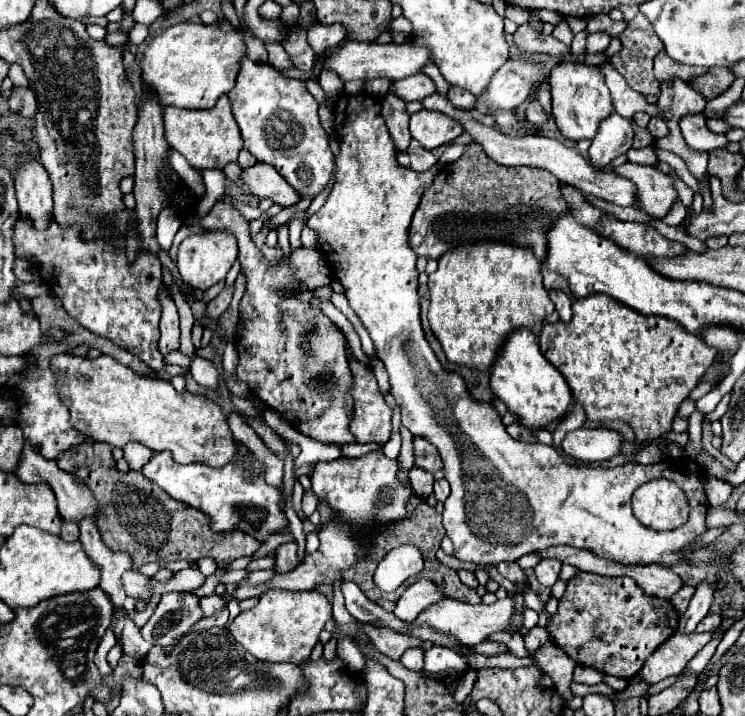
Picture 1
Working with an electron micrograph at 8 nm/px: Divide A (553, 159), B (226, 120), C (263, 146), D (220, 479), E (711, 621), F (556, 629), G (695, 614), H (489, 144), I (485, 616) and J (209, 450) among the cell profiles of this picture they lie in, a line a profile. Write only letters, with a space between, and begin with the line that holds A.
A H
B
C
D
E
F
G
I
J

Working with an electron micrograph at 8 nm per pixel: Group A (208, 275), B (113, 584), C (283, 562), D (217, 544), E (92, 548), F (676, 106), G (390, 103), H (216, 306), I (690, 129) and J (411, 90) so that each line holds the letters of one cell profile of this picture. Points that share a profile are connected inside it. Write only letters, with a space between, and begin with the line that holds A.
A
B E
C
D
F
G
H
I
J

